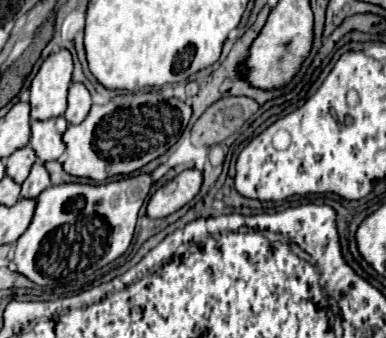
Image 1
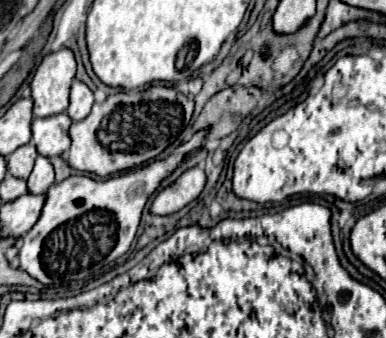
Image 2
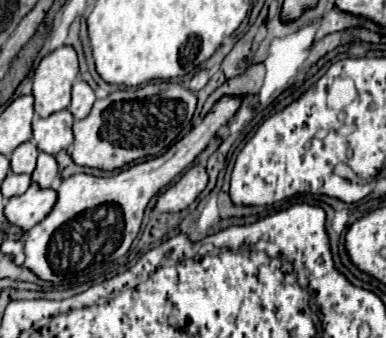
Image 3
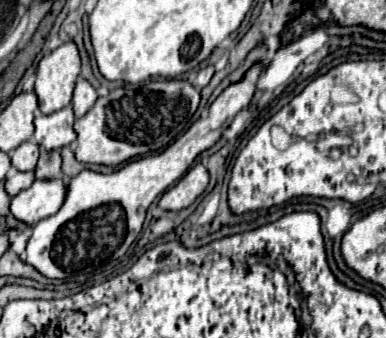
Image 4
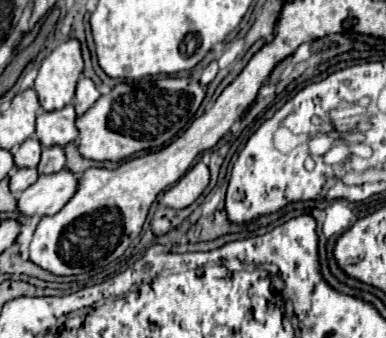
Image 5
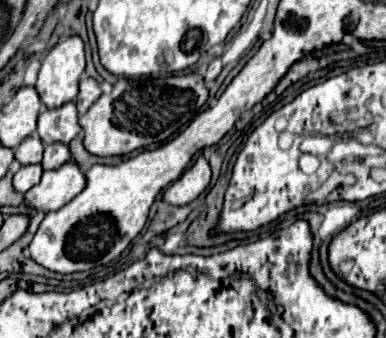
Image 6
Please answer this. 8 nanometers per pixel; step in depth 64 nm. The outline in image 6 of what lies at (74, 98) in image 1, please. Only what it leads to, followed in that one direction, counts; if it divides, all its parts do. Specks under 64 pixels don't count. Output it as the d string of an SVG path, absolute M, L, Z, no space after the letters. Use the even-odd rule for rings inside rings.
M82 76L82 80L80 80L80 92L78 92L78 98L76 98L78 114L82 116L100 98L100 94L102 94L100 84L94 78L90 78L90 76Z

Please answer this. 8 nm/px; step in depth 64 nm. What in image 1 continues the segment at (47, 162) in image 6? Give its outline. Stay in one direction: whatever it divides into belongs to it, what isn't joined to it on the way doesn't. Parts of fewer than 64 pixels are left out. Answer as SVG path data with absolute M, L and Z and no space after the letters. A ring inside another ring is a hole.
M36 160L36 164L32 166L32 172L30 176L24 180L22 184L22 196L24 198L36 198L44 188L48 188L52 182L50 182L50 174L44 166L44 162Z

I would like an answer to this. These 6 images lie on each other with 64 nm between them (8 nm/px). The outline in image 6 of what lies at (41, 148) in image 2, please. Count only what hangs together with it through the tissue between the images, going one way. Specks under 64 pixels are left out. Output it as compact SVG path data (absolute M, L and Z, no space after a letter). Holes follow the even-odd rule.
M66 102L60 108L46 108L38 116L38 134L44 144L64 142L68 144L80 132L78 112L74 102Z

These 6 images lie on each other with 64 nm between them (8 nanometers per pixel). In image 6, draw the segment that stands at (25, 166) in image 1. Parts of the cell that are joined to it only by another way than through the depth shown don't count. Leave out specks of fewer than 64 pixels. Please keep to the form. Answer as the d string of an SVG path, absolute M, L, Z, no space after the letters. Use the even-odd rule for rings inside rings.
M34 132L32 136L28 136L22 144L16 146L14 154L16 154L16 160L20 164L38 164L42 162L42 152L44 152L44 144L40 140L40 136Z

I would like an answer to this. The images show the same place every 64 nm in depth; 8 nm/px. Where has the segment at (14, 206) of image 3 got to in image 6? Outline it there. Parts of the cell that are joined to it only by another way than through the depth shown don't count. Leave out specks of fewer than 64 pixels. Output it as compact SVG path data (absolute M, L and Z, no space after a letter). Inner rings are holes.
M70 160L56 170L46 170L42 174L42 182L30 188L24 198L36 210L58 210L66 202L70 202L76 194L84 190L86 176L78 162Z

